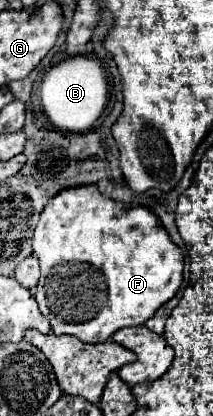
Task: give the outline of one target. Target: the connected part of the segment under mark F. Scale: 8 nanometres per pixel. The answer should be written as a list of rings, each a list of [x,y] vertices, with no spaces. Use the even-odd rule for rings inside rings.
[[[81,185],[81,187],[73,187],[73,189],[65,189],[59,195],[55,195],[43,209],[39,225],[35,227],[35,235],[33,235],[33,255],[39,259],[41,263],[41,279],[35,287],[35,299],[39,303],[41,313],[49,319],[51,329],[55,335],[73,335],[77,339],[81,339],[83,343],[105,343],[109,341],[109,337],[123,329],[123,327],[131,327],[131,325],[145,325],[145,321],[149,317],[153,317],[153,313],[165,305],[171,297],[175,297],[175,293],[181,287],[181,273],[183,273],[183,255],[181,249],[169,239],[167,231],[161,227],[159,219],[155,217],[153,211],[149,211],[147,207],[127,207],[125,203],[117,203],[113,199],[107,199],[105,195],[101,195],[101,191],[95,185]]]

